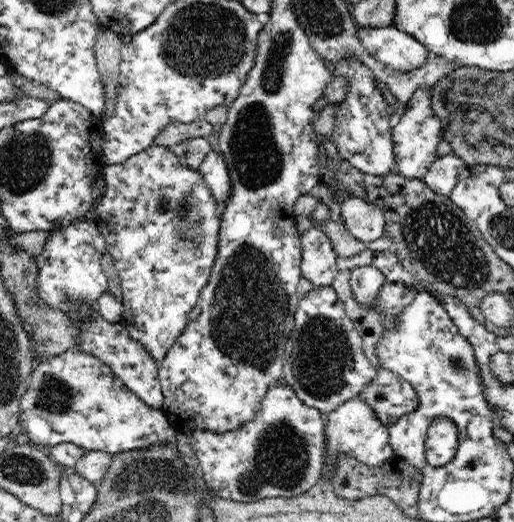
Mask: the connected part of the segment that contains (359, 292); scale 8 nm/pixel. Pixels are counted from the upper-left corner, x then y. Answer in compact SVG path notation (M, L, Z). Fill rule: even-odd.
M366 265L358 267L350 273L350 288L358 304L371 308L377 300L377 293L384 285L384 276L375 267Z

